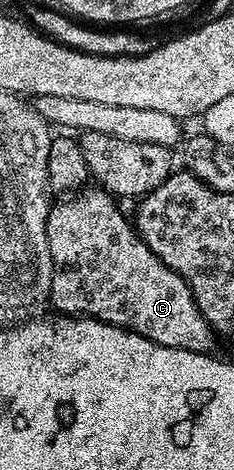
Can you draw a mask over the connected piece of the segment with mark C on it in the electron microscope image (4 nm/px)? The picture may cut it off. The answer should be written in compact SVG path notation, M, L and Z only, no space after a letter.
M82 189L77 193L71 194L69 197L62 197L62 199L53 204L48 213L48 221L46 222L46 232L48 233L48 249L52 253L52 285L50 286L50 298L48 300L49 306L54 306L55 312L64 315L73 315L75 317L89 317L91 319L98 319L102 323L111 323L117 327L123 327L129 331L140 333L144 337L148 337L152 341L156 341L165 347L179 347L180 349L188 349L189 351L201 351L203 353L213 352L215 349L214 342L216 336L214 331L210 328L210 322L203 317L200 309L194 300L190 286L183 281L181 275L178 275L172 269L168 269L168 265L164 265L160 261L160 257L156 257L156 253L152 253L152 249L148 249L145 241L138 236L135 224L130 223L122 216L122 211L117 207L115 196L101 190Z

